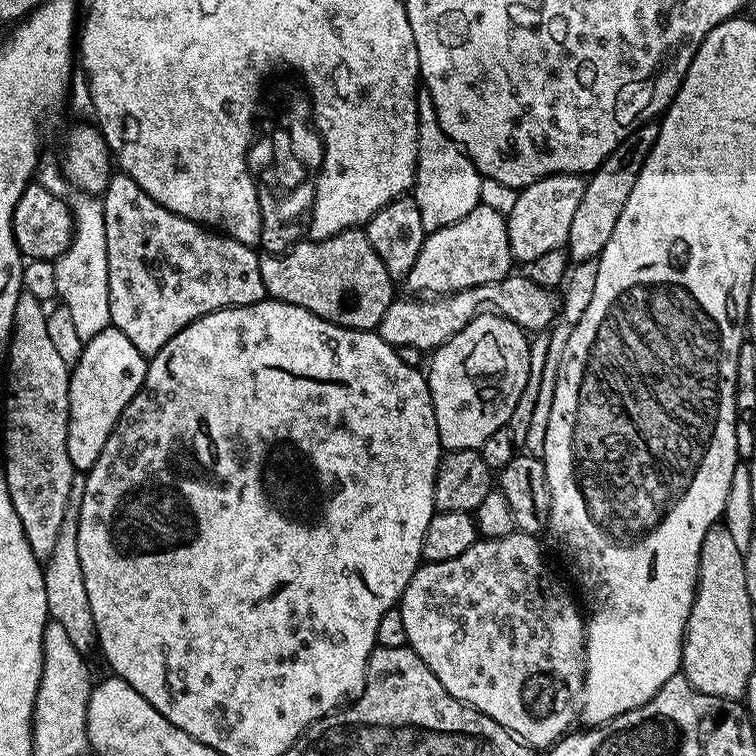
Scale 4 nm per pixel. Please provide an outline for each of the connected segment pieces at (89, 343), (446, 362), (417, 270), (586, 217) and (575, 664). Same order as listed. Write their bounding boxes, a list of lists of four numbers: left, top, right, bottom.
[[66,327,148,474],[426,310,530,449],[406,203,514,294],[566,122,659,261],[399,530,585,750]]

